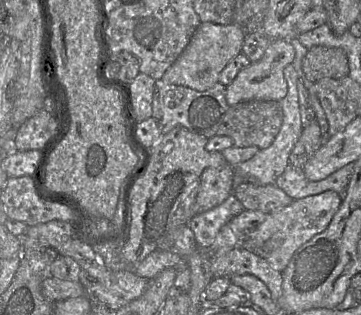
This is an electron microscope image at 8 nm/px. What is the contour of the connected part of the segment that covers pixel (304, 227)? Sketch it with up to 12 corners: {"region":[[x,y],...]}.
{"region":[[332,190],[267,214],[239,245],[282,273],[328,227]]}

